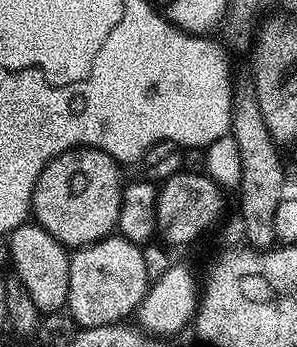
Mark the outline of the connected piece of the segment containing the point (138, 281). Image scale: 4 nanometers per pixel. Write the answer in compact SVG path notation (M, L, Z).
M112 235L91 245L78 246L70 254L70 259L69 295L65 309L79 327L92 329L118 325L136 312L149 288L145 255L140 246L124 237Z

